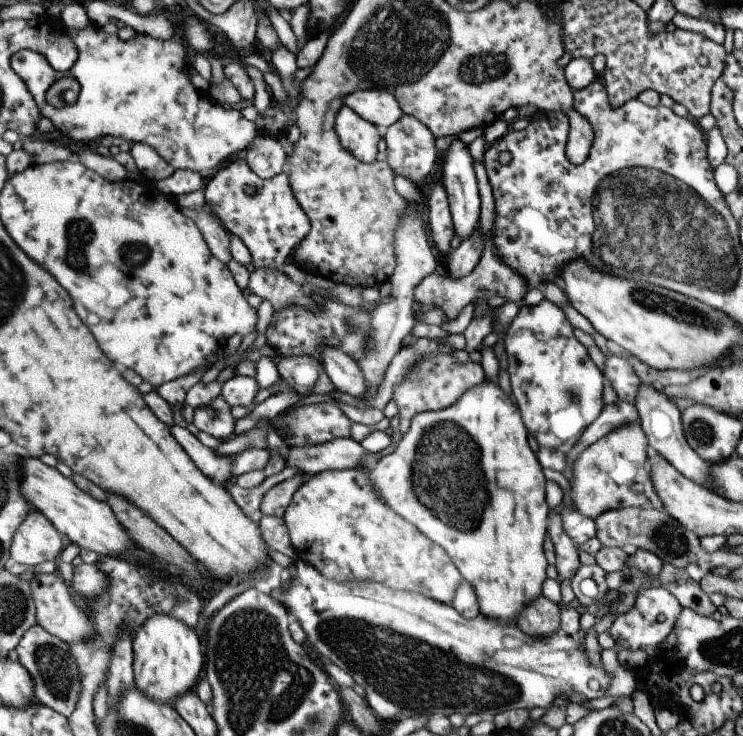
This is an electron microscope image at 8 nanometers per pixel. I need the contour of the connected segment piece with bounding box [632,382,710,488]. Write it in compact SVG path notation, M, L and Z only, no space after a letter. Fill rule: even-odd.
M638 383L637 396L632 403L638 414L638 423L647 437L649 449L663 457L670 465L673 465L673 468L687 480L708 488L708 470L710 466L704 460L701 460L687 444L683 436L680 412L675 403L669 398L655 385Z

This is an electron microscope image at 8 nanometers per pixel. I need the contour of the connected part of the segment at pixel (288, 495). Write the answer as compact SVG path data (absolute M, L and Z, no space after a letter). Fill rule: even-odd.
M295 476L292 479L287 479L273 488L270 488L263 497L261 510L264 515L283 517L286 510L291 506L295 493L303 484L303 478Z

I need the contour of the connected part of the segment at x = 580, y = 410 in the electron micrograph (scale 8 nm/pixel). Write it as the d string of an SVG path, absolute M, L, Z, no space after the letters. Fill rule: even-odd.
M543 298L535 306L521 305L517 318L506 334L512 394L519 405L525 426L539 446L553 448L565 454L576 446L587 428L601 416L606 407L603 402L604 372L591 360L587 348L573 334L573 328L561 307Z

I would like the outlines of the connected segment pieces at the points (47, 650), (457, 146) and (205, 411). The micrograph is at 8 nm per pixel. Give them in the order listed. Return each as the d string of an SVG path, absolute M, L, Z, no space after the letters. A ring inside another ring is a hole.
M37 624L27 631L15 650L15 658L31 673L35 681L37 701L47 705L69 718L76 710L83 696L83 684L75 657L70 651L71 645L59 637L53 636Z
M455 138L448 148L448 152L443 161L442 180L452 212L456 236L462 241L468 241L473 233L480 228L482 213L482 198L480 195L480 184L474 167L474 158L470 153L469 146L460 139Z
M219 395L205 406L195 409L193 424L214 438L229 438L235 432L235 421L229 401Z

